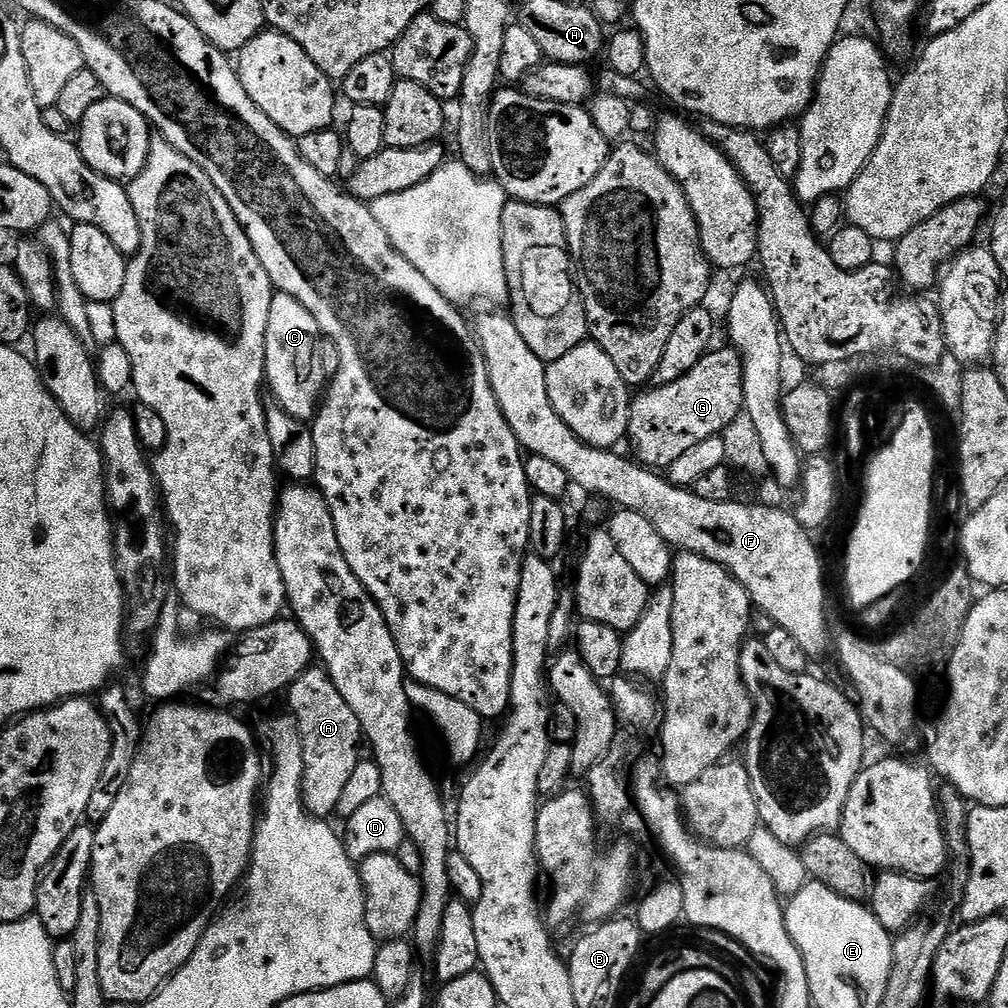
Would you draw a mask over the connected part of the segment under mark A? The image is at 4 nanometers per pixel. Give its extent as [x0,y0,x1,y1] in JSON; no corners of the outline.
[286,666,362,818]

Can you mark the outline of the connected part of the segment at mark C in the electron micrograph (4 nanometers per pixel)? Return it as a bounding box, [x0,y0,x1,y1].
[266,292,326,422]

